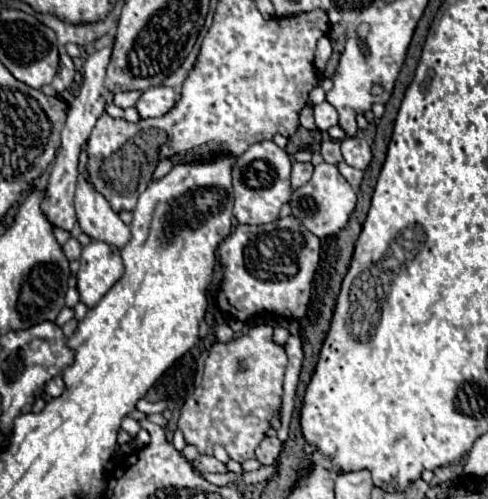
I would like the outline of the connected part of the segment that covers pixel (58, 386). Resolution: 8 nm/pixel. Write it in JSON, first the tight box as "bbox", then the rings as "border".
{"bbox":[45,376,65,398],"border":[[[55,376],[51,382],[47,382],[45,392],[47,392],[51,398],[59,398],[59,396],[65,392],[65,382],[63,382],[63,378],[61,378],[61,376]]]}

